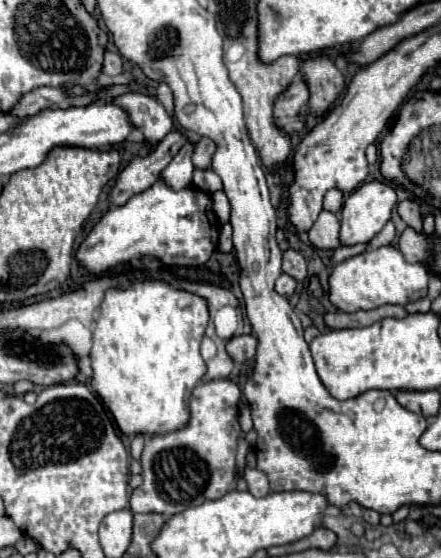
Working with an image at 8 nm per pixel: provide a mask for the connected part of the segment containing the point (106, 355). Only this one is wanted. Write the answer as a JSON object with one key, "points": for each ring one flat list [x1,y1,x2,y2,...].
{"points":[[142,281,128,289,108,289,100,305,100,319,94,325,92,345,92,389,102,397,104,405,116,419,124,435,166,435,188,423,188,393,200,383,206,365,200,357,200,341,208,325,206,301,198,295,178,291,162,281]]}

